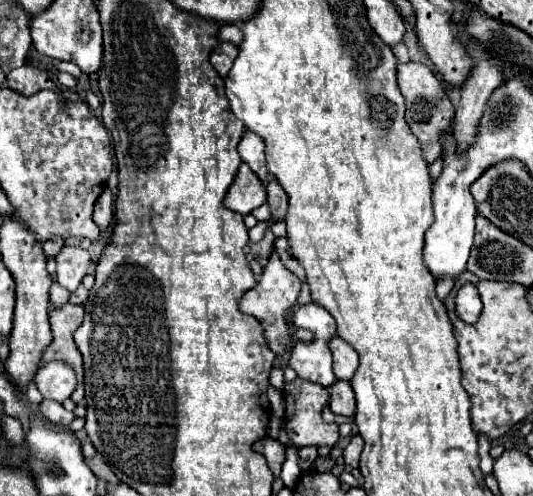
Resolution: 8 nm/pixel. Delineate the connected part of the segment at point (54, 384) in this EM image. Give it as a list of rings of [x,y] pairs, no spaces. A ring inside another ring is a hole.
[[[60,361],[42,365],[38,369],[34,381],[44,399],[54,399],[58,403],[68,399],[76,387],[74,371],[66,363],[60,363]]]

